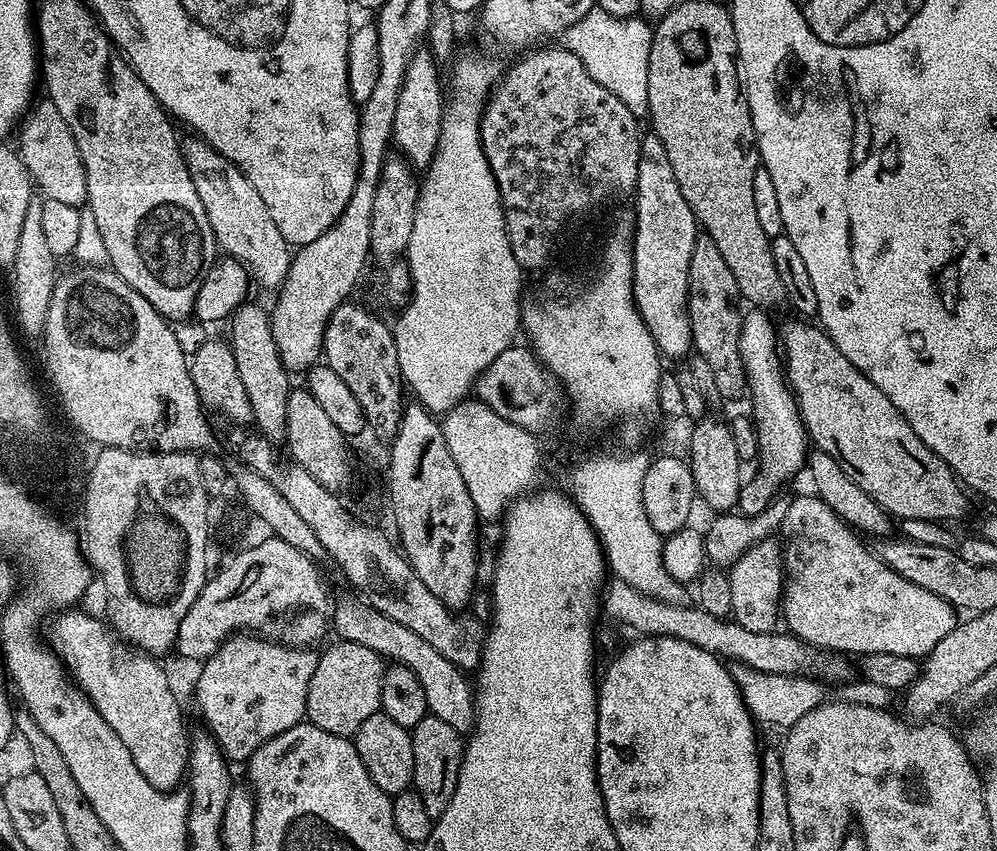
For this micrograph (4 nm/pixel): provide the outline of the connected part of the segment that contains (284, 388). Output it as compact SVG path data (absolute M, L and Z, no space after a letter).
M245 302L232 313L231 324L232 329L229 330L227 339L232 345L234 362L238 362L238 374L242 378L242 386L246 386L246 395L250 398L252 424L255 431L270 441L283 441L286 434L290 373L278 354L269 313L265 309L263 312L256 304Z

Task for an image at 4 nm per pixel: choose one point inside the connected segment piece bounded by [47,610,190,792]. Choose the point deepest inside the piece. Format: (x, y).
(126, 686)

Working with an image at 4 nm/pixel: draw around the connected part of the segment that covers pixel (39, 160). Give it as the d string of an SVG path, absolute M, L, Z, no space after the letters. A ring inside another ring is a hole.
M47 98L37 99L29 107L26 115L19 121L18 151L26 170L32 176L33 185L44 191L44 200L66 202L66 206L80 208L87 201L86 170L82 166L82 158L78 154L78 146L74 142L74 134L70 134L70 126L58 114L58 106Z

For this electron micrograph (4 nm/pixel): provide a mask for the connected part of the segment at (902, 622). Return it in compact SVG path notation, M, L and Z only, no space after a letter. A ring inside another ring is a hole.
M807 494L808 496L796 496L788 504L788 509L784 512L784 538L782 537L783 549L783 597L782 597L782 620L786 625L787 631L793 636L797 636L805 644L811 644L817 648L823 648L829 652L839 652L841 654L853 654L858 652L861 657L868 654L877 654L878 651L885 651L887 654L908 655L915 658L923 658L928 655L930 650L934 650L934 646L938 646L938 642L942 642L942 638L946 638L946 634L950 634L950 630L954 630L958 623L957 609L946 603L942 598L938 598L938 594L930 594L930 590L922 590L922 586L914 586L914 582L908 582L906 578L902 578L902 574L898 574L886 566L886 562L880 560L879 555L875 551L872 552L859 540L861 537L851 524L847 524L838 514L834 514L834 510L830 510L830 506L826 506L826 502L822 502L819 496L815 494Z

